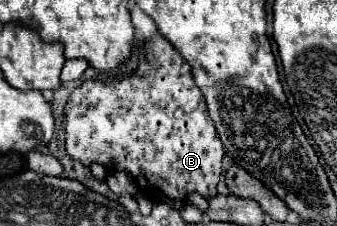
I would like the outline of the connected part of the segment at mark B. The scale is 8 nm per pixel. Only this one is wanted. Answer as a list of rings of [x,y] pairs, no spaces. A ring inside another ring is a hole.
[[[154,35],[146,51],[148,61],[132,77],[108,85],[84,81],[72,91],[64,109],[66,151],[86,167],[100,163],[128,171],[144,197],[182,209],[192,191],[204,197],[216,193],[224,147],[182,55],[162,35]]]

